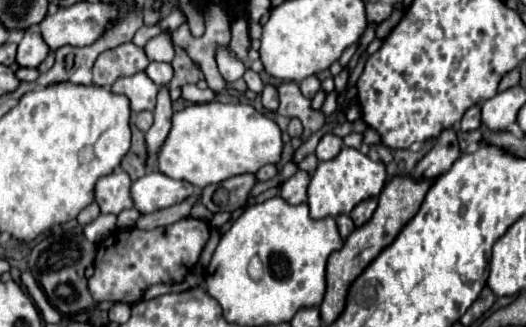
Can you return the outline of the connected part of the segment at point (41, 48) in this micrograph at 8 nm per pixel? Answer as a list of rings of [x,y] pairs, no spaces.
[[[26,31],[24,39],[18,45],[16,61],[20,67],[38,67],[48,53],[50,47],[44,43],[40,31]]]

